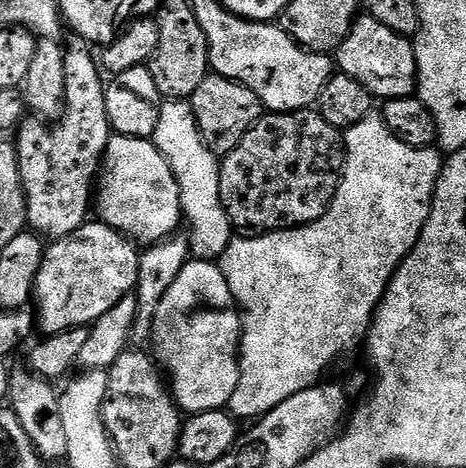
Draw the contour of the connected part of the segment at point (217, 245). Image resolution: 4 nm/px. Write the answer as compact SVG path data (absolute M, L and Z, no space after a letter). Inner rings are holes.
M167 99L160 104L157 131L153 138L177 179L186 224L191 224L191 255L197 261L218 262L233 239L233 226L221 203L220 158L201 139L190 104L183 99Z

